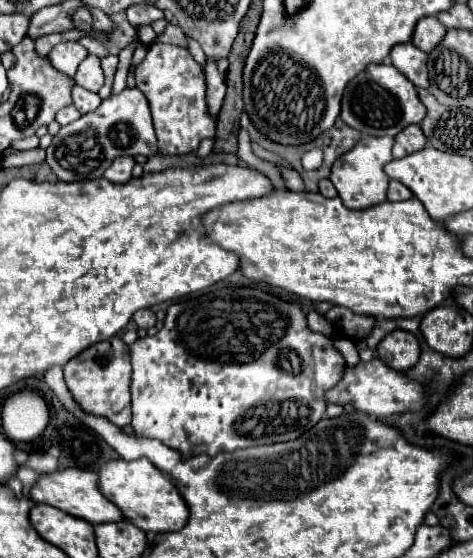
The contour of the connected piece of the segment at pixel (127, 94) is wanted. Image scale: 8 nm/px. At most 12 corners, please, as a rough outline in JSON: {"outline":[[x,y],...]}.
{"outline":[[138,88],[60,128],[58,180],[100,178],[120,154],[158,154]]}

